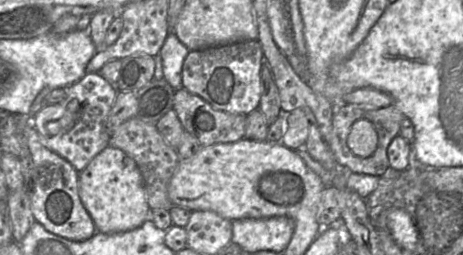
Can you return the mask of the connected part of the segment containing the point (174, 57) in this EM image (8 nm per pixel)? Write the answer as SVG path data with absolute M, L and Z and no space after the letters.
M172 30L160 49L159 55L162 58L164 79L175 90L183 87L182 66L189 51Z

